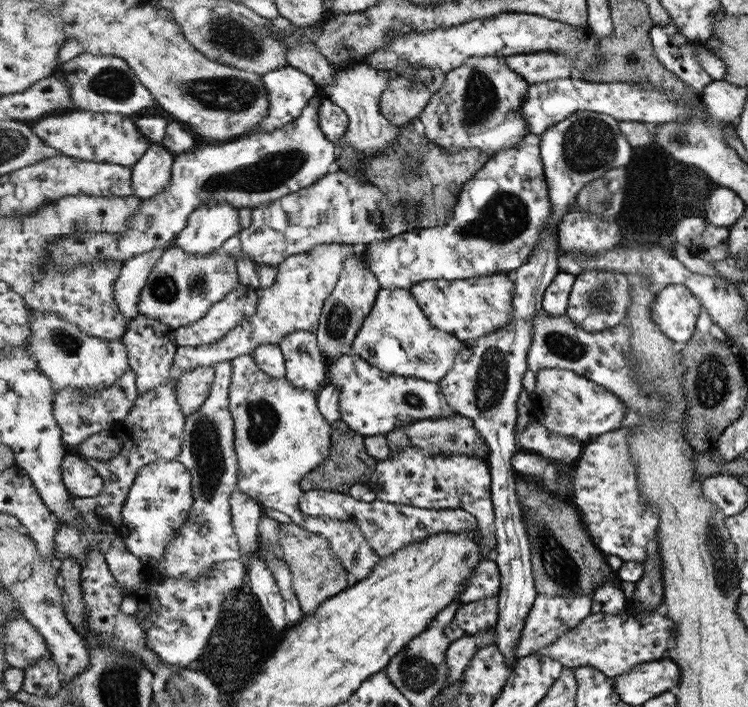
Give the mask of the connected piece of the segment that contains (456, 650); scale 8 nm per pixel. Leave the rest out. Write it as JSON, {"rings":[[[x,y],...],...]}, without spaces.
{"rings":[[[495,628],[488,630],[488,632],[476,633],[451,641],[450,648],[447,650],[447,664],[450,667],[450,674],[445,688],[447,689],[454,682],[461,682],[468,665],[476,656],[476,652],[479,652],[480,647],[492,643],[496,644]]]}

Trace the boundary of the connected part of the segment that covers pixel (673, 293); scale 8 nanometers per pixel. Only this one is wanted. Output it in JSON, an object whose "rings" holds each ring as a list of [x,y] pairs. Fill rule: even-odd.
{"rings":[[[667,285],[653,304],[654,322],[668,338],[676,342],[690,341],[697,330],[694,326],[700,308],[699,299],[686,286]]]}

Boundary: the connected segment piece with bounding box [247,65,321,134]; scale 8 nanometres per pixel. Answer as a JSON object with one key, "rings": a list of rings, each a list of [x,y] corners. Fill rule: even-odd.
{"rings":[[[290,65],[279,68],[278,70],[271,70],[263,74],[262,77],[264,85],[270,91],[271,106],[268,110],[268,116],[254,130],[250,130],[247,134],[258,131],[272,132],[276,129],[281,129],[284,125],[290,124],[303,113],[303,109],[308,106],[308,101],[311,101],[316,96],[316,92],[321,90],[316,87],[313,78],[310,78],[304,71]]]}

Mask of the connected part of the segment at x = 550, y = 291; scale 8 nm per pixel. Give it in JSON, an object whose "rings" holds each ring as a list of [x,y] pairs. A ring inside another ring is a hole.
{"rings":[[[560,270],[551,285],[548,286],[543,299],[543,311],[550,316],[567,315],[570,307],[571,291],[574,289],[576,275]]]}

